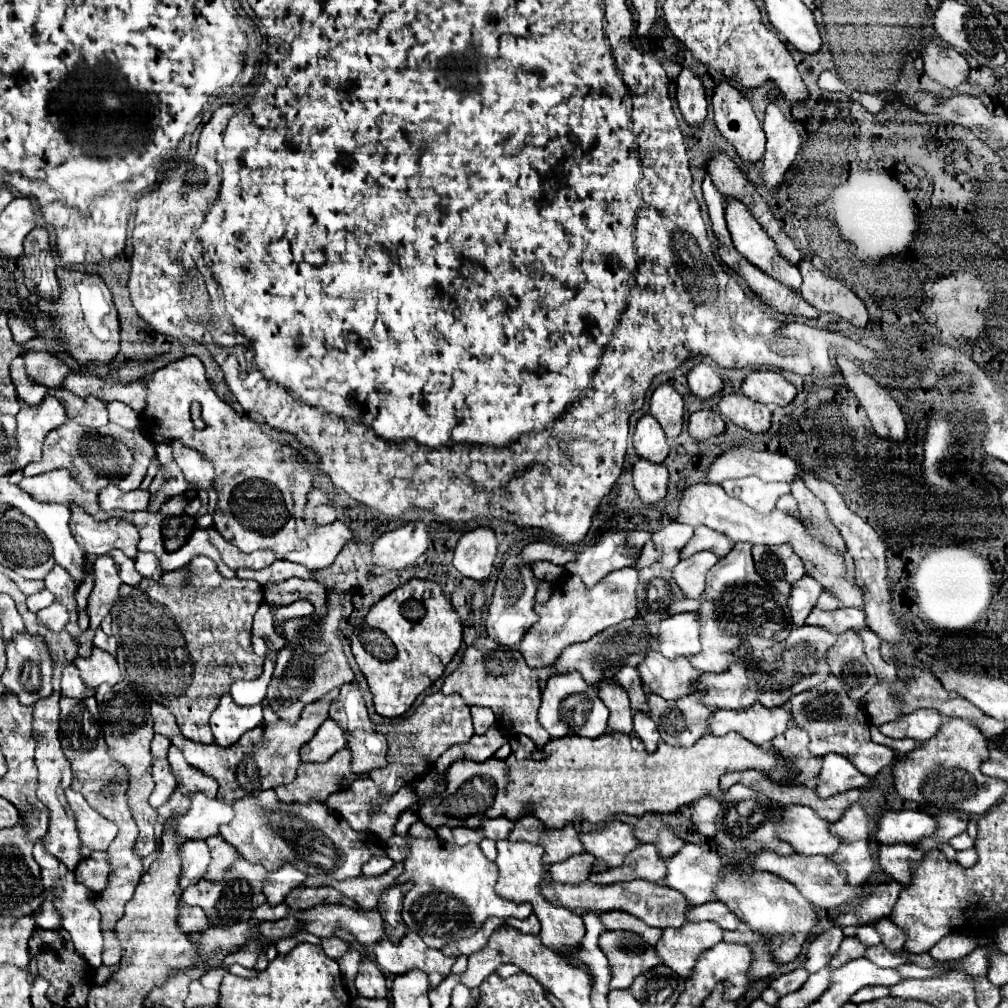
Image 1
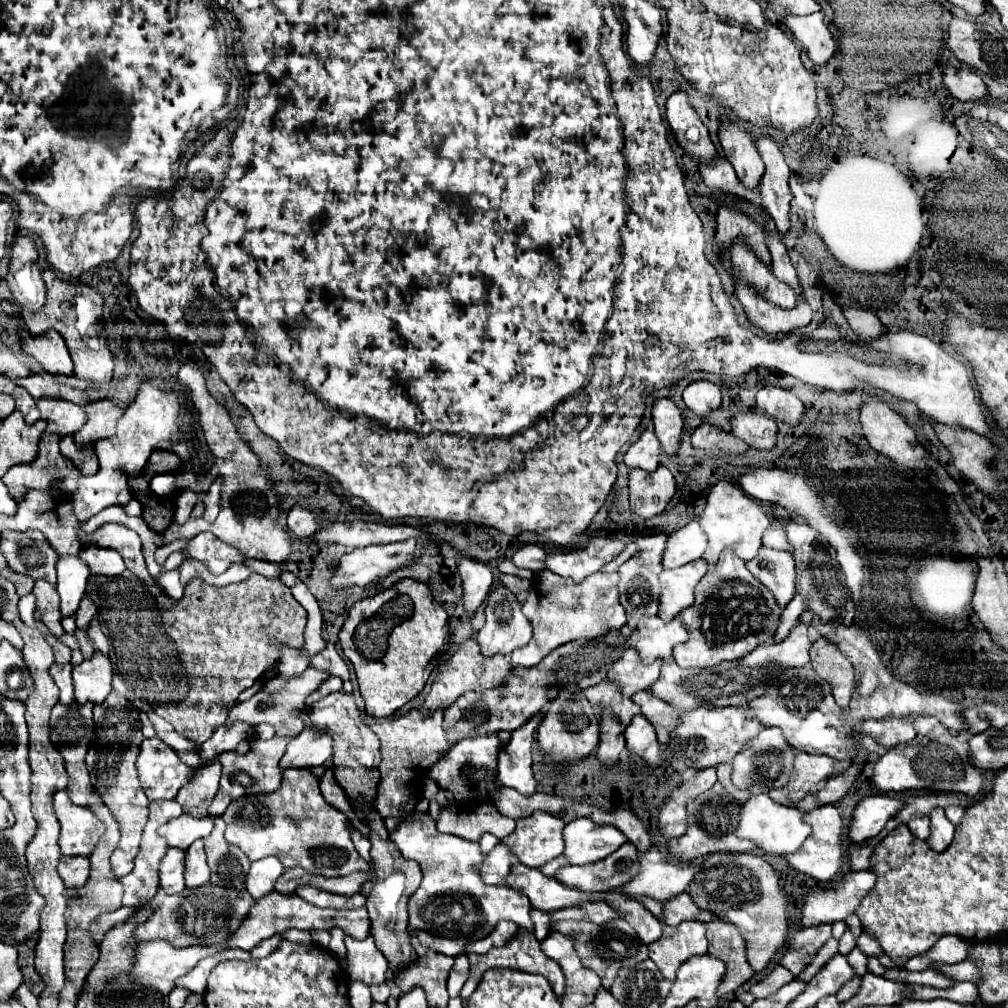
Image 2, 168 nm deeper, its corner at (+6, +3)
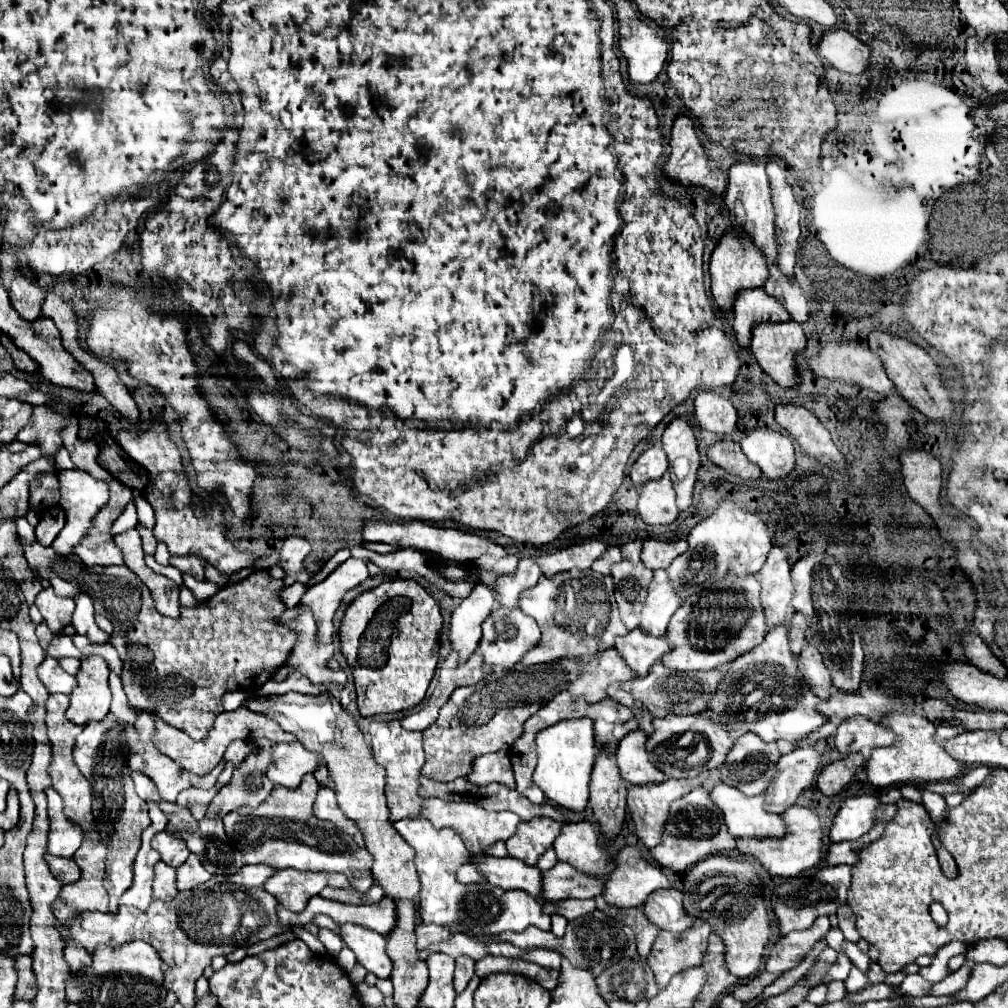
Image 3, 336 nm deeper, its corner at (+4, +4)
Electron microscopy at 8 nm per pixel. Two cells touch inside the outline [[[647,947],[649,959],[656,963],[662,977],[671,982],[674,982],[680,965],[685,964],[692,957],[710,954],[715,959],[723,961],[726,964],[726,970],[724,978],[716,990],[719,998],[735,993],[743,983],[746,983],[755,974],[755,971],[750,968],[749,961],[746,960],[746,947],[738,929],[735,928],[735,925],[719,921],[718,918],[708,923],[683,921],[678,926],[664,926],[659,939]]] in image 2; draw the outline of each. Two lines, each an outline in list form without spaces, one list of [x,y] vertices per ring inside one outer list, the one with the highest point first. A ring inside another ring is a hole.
[[[718,918],[706,923],[707,954],[726,964],[724,978],[718,989],[721,998],[735,991],[755,974],[746,960],[746,947],[735,925],[719,921]]]
[[[683,921],[678,926],[664,926],[662,935],[647,945],[649,959],[656,963],[664,979],[674,982],[678,968],[692,957],[707,954],[706,923]]]

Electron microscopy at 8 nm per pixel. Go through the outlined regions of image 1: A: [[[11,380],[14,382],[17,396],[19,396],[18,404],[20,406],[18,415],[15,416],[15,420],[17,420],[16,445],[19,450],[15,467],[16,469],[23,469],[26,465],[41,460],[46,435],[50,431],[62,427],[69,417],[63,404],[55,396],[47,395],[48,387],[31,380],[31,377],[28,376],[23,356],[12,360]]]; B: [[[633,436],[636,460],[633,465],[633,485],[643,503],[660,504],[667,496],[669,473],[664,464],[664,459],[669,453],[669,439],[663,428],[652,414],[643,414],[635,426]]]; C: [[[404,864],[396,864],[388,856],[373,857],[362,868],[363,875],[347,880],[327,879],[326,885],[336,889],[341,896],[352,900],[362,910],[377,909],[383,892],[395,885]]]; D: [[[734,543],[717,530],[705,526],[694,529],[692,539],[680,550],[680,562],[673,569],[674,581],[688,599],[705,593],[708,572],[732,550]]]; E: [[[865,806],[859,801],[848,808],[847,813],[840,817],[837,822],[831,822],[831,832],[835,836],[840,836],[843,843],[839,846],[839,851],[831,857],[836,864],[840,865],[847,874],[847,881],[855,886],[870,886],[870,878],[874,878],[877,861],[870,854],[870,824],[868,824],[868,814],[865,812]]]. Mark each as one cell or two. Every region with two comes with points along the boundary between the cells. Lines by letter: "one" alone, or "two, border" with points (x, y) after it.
A: two, border (47, 395), (34, 404), (19, 399)
B: two, border (636, 458), (644, 457), (656, 463), (663, 463)
C: two, border (395, 863), (379, 875), (362, 875)
D: two, border (719, 558), (712, 551), (701, 550), (681, 559)
E: one

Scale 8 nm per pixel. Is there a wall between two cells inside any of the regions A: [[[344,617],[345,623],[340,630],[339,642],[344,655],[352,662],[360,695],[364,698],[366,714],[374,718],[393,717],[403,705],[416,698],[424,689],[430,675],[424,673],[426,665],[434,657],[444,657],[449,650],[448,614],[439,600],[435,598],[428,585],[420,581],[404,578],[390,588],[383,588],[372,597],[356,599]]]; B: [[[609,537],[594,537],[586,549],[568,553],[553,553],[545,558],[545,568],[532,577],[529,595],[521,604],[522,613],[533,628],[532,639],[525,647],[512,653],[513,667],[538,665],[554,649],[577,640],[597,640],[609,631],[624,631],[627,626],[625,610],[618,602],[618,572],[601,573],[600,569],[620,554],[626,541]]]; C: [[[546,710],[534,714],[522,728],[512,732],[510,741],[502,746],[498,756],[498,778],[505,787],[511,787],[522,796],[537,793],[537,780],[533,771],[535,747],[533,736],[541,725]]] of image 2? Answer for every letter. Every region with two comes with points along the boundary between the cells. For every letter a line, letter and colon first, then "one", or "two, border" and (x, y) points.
A: one
B: two, border (545, 568), (575, 581), (579, 581), (593, 572), (599, 572)
C: one

